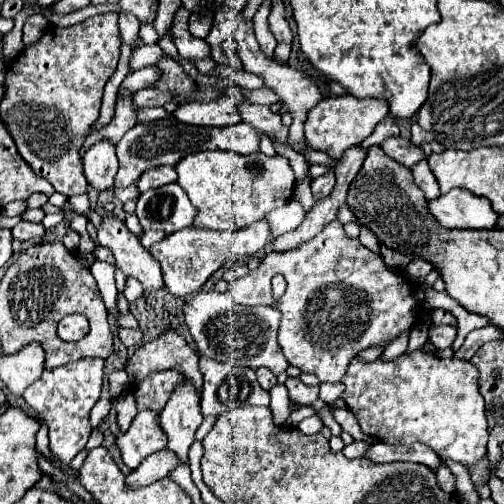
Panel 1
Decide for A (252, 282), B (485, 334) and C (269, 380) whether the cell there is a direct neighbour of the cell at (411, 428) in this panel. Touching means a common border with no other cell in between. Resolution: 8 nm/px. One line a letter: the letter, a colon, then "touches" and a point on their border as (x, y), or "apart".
A: touches (347, 367)
B: touches (462, 359)
C: apart

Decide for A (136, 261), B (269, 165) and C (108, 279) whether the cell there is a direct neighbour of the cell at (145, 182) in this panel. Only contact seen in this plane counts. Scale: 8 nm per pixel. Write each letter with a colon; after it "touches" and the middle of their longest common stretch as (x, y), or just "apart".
A: apart
B: touches (176, 174)
C: apart

